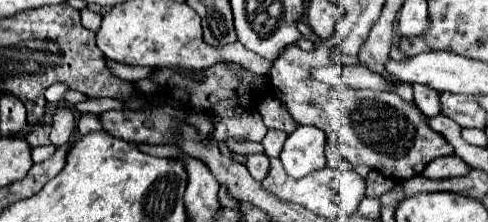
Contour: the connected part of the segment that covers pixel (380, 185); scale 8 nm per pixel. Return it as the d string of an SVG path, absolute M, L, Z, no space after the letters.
M370 171L366 177L366 185L368 185L366 193L386 193L394 187L394 181L382 177L382 173L378 173L378 171Z

